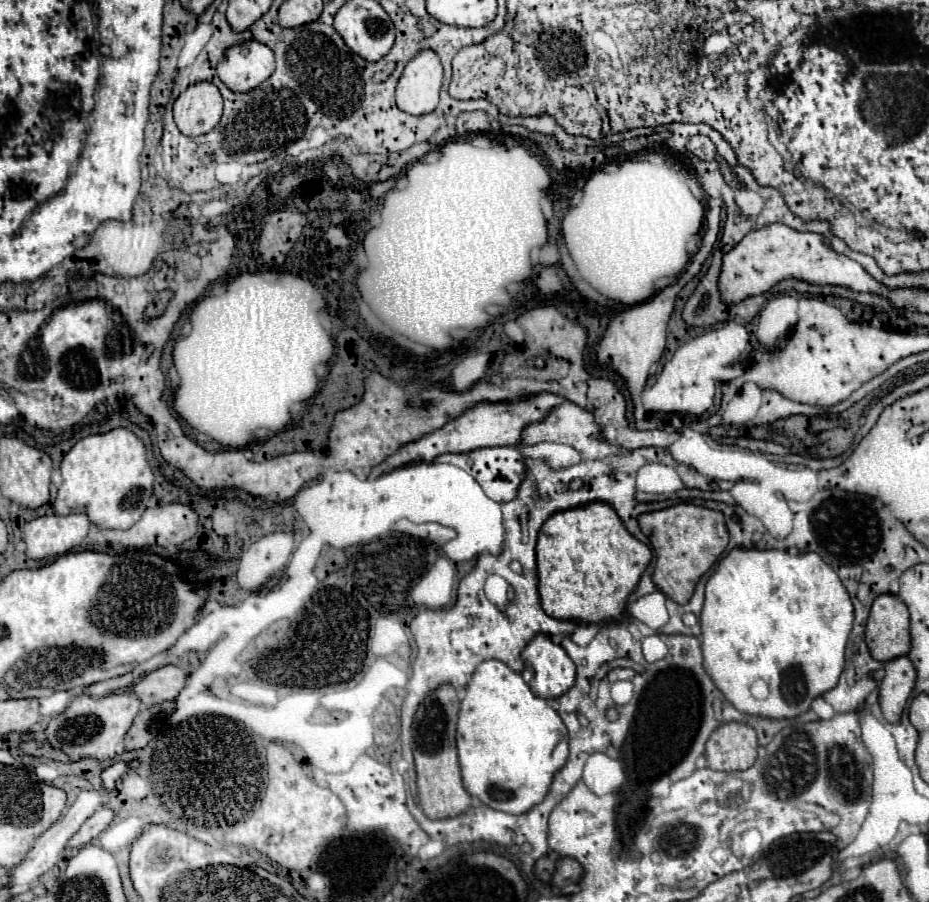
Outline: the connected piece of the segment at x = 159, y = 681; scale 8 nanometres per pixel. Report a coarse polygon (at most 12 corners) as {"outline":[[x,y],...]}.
{"outline":[[165,665],[133,691],[149,707],[175,699],[187,673]]}

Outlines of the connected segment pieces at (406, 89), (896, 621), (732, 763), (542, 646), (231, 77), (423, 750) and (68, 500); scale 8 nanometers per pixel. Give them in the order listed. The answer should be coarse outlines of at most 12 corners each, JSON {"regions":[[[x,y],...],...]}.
{"regions":[[[419,51],[397,83],[397,107],[425,115],[439,103],[443,67]],[[875,597],[865,641],[877,661],[909,653],[909,609]],[[721,723],[705,745],[711,769],[743,771],[757,759],[747,723]],[[545,633],[521,651],[529,687],[559,697],[575,683],[573,661]],[[255,39],[225,51],[219,79],[251,91],[275,71],[273,49]],[[443,683],[413,719],[419,805],[431,819],[473,803],[455,747],[457,689]],[[87,435],[61,461],[59,515],[129,529],[153,493],[143,441]]]}

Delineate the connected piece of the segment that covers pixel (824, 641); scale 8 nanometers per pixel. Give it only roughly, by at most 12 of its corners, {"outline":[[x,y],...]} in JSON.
{"outline":[[735,547],[703,667],[739,711],[805,713],[853,603],[819,553]]}

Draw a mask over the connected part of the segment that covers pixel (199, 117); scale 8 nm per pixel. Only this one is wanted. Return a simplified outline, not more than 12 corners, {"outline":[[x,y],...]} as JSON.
{"outline":[[209,81],[189,85],[175,101],[181,133],[209,133],[223,97]]}

